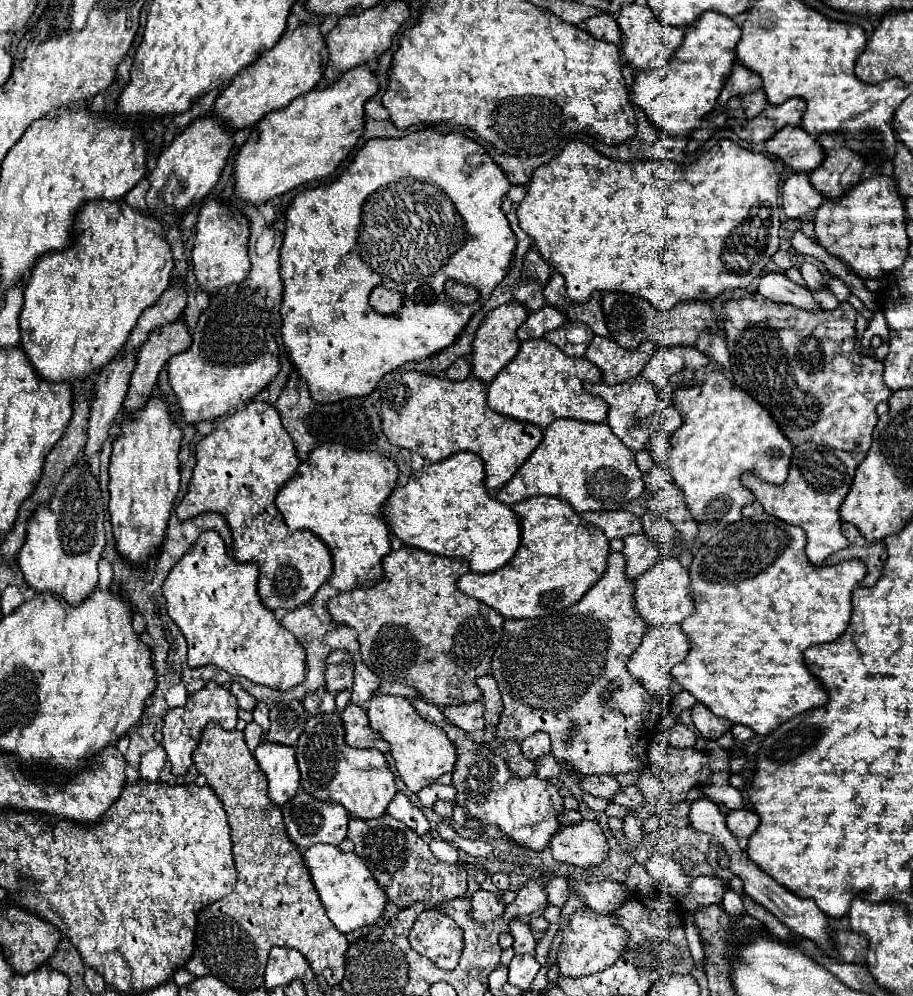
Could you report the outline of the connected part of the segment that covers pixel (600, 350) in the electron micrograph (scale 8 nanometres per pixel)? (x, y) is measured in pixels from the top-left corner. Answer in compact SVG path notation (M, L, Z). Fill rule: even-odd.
M594 336L584 358L594 362L602 370L606 384L620 384L638 376L652 354L654 344L648 340L642 342L636 350L626 350L618 346L612 338Z

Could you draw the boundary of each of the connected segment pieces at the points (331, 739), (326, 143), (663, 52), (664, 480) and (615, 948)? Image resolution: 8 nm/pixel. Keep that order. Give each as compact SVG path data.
M338 712L314 714L298 738L296 760L302 774L302 788L310 794L340 802L350 814L360 818L378 818L386 812L388 802L396 794L394 774L380 750L360 750L344 742L344 720Z
M356 66L336 84L322 90L314 88L290 106L266 114L234 158L234 194L244 204L260 206L306 182L332 174L364 134L364 102L376 92L378 82L370 68Z
M624 4L618 16L618 26L622 30L622 54L632 68L652 70L664 66L664 62L668 62L668 58L678 50L680 42L684 40L682 28L660 22L660 18L656 18L648 6Z
M654 464L650 470L650 478L646 478L646 490L660 490L668 484L672 484L668 470L664 470L660 464Z
M582 906L568 916L568 926L562 932L562 944L558 950L556 966L560 968L560 974L568 978L582 978L582 976L602 972L608 966L612 966L616 958L622 956L622 952L626 950L628 938L630 934L616 924L616 918L612 918L612 914L602 916L590 906Z

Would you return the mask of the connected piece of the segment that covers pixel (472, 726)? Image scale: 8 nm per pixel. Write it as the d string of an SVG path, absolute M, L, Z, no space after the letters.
M474 700L468 704L456 704L456 706L444 706L442 712L462 730L466 730L468 734L482 730L484 728L484 702L482 700Z

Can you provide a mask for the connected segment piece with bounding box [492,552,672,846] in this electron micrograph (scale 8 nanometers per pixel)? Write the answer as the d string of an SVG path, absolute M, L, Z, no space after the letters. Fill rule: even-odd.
M612 552L608 556L608 568L604 576L584 594L584 598L566 608L562 614L552 614L544 618L532 618L532 620L506 620L504 622L504 638L494 652L494 666L492 676L498 680L502 700L504 700L504 712L500 716L496 738L516 738L522 742L528 734L534 734L536 730L544 730L550 736L552 742L552 754L558 762L570 762L578 772L582 774L610 774L616 776L620 772L638 772L636 786L644 794L644 804L638 808L630 808L630 814L624 818L624 832L630 838L634 846L642 842L642 826L644 820L648 820L658 810L660 794L664 792L664 784L656 774L652 774L648 766L646 746L654 736L656 724L660 718L664 718L670 710L670 698L672 692L656 696L650 694L626 668L626 662L630 654L638 648L642 634L646 630L644 618L638 614L634 604L634 580L626 576L624 570L624 554ZM600 692L610 692L610 702L600 700ZM570 722L578 724L578 732L572 738L570 744L564 744L564 736L570 730Z

